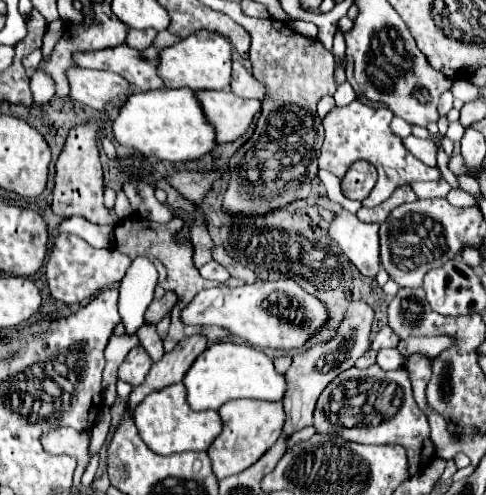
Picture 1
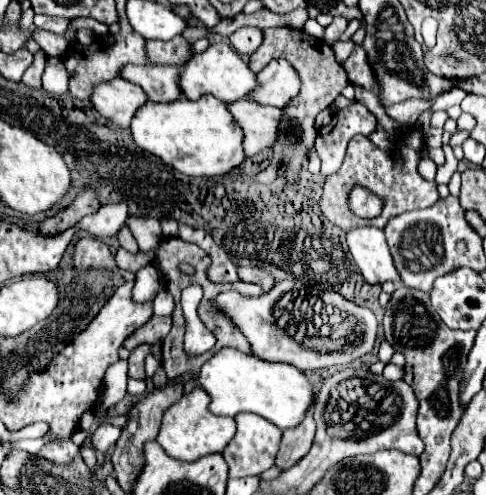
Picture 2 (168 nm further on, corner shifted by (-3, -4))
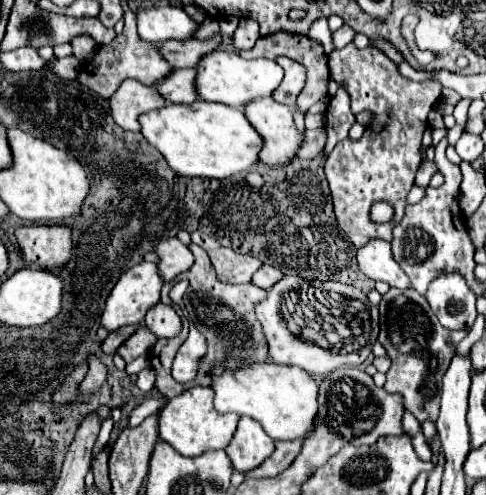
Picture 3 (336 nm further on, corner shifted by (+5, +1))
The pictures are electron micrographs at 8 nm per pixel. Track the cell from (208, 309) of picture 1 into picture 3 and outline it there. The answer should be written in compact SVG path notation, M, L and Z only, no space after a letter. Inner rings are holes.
M282 280L272 286L268 290L268 298L260 304L256 304L256 316L258 320L262 322L264 326L264 334L266 334L266 340L268 340L268 348L270 348L270 358L276 362L276 364L288 364L288 366L300 366L302 370L306 370L308 374L312 376L328 376L332 374L334 370L342 368L342 366L358 366L362 364L370 350L360 350L360 352L352 352L352 354L334 354L334 352L328 352L328 350L322 350L318 344L312 344L312 342L302 342L298 336L294 336L290 330L288 330L288 324L286 320L282 318Z

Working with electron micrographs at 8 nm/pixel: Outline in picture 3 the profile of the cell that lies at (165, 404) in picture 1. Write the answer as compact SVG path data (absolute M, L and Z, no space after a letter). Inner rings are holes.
M194 386L186 392L182 392L180 396L168 400L168 404L160 410L160 438L164 442L168 442L170 446L174 446L176 452L180 452L182 456L200 456L208 450L220 450L226 448L236 432L238 414L220 414L214 406L212 406L214 394L212 388L208 386Z

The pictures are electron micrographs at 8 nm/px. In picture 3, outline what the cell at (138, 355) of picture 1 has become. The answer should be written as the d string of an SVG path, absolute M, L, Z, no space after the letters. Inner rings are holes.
M140 326L116 352L118 352L126 362L132 362L134 358L138 358L138 356L142 356L142 354L148 354L154 344L156 344L156 336L154 336L146 326Z

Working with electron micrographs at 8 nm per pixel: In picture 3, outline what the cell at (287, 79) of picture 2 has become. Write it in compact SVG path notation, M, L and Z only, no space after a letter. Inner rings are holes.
M276 58L278 64L284 68L284 80L280 88L274 92L274 100L286 106L294 106L300 90L304 88L306 82L306 70L300 62L294 62L290 58Z

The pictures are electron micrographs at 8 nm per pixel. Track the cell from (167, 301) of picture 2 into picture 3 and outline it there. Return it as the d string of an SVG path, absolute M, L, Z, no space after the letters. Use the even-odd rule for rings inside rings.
M156 304L156 308L150 308L144 322L156 338L174 338L182 330L182 322L172 306Z

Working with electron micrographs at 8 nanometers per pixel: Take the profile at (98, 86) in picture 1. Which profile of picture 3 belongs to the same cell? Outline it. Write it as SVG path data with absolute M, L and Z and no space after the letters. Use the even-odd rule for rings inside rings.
M124 80L110 98L110 112L118 126L130 132L140 132L138 116L166 104L168 102L154 86L144 86L136 80Z

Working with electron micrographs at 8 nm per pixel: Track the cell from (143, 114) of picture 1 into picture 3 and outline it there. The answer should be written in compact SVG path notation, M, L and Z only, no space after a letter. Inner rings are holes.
M194 102L190 106L186 104L166 104L160 110L152 110L140 116L142 134L144 138L166 158L170 168L178 172L180 176L204 176L204 178L230 178L236 174L244 174L250 168L258 164L258 154L264 146L264 140L256 132L256 128L250 126L248 118L242 110L224 106L218 102Z

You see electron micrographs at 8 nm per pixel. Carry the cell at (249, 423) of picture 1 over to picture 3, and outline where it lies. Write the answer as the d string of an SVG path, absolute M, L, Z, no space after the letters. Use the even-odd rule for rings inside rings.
M242 416L238 422L238 430L226 448L234 470L248 472L260 466L272 452L274 442L268 438L268 434L264 434L264 428L256 420Z

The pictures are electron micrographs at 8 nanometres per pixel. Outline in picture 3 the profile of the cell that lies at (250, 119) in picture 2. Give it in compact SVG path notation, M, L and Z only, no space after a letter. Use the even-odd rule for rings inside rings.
M258 98L244 110L250 124L262 134L264 148L260 160L268 166L284 166L298 156L304 132L296 130L292 110L272 98Z

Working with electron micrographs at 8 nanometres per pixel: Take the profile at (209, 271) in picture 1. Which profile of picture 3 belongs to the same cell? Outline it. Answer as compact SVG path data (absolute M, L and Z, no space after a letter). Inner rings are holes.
M194 232L192 242L206 250L206 254L210 256L210 262L214 264L216 274L222 282L248 284L248 282L252 282L254 272L262 266L262 262L258 258L254 258L250 254L234 252L232 248L222 246L216 238L212 238L204 232Z

